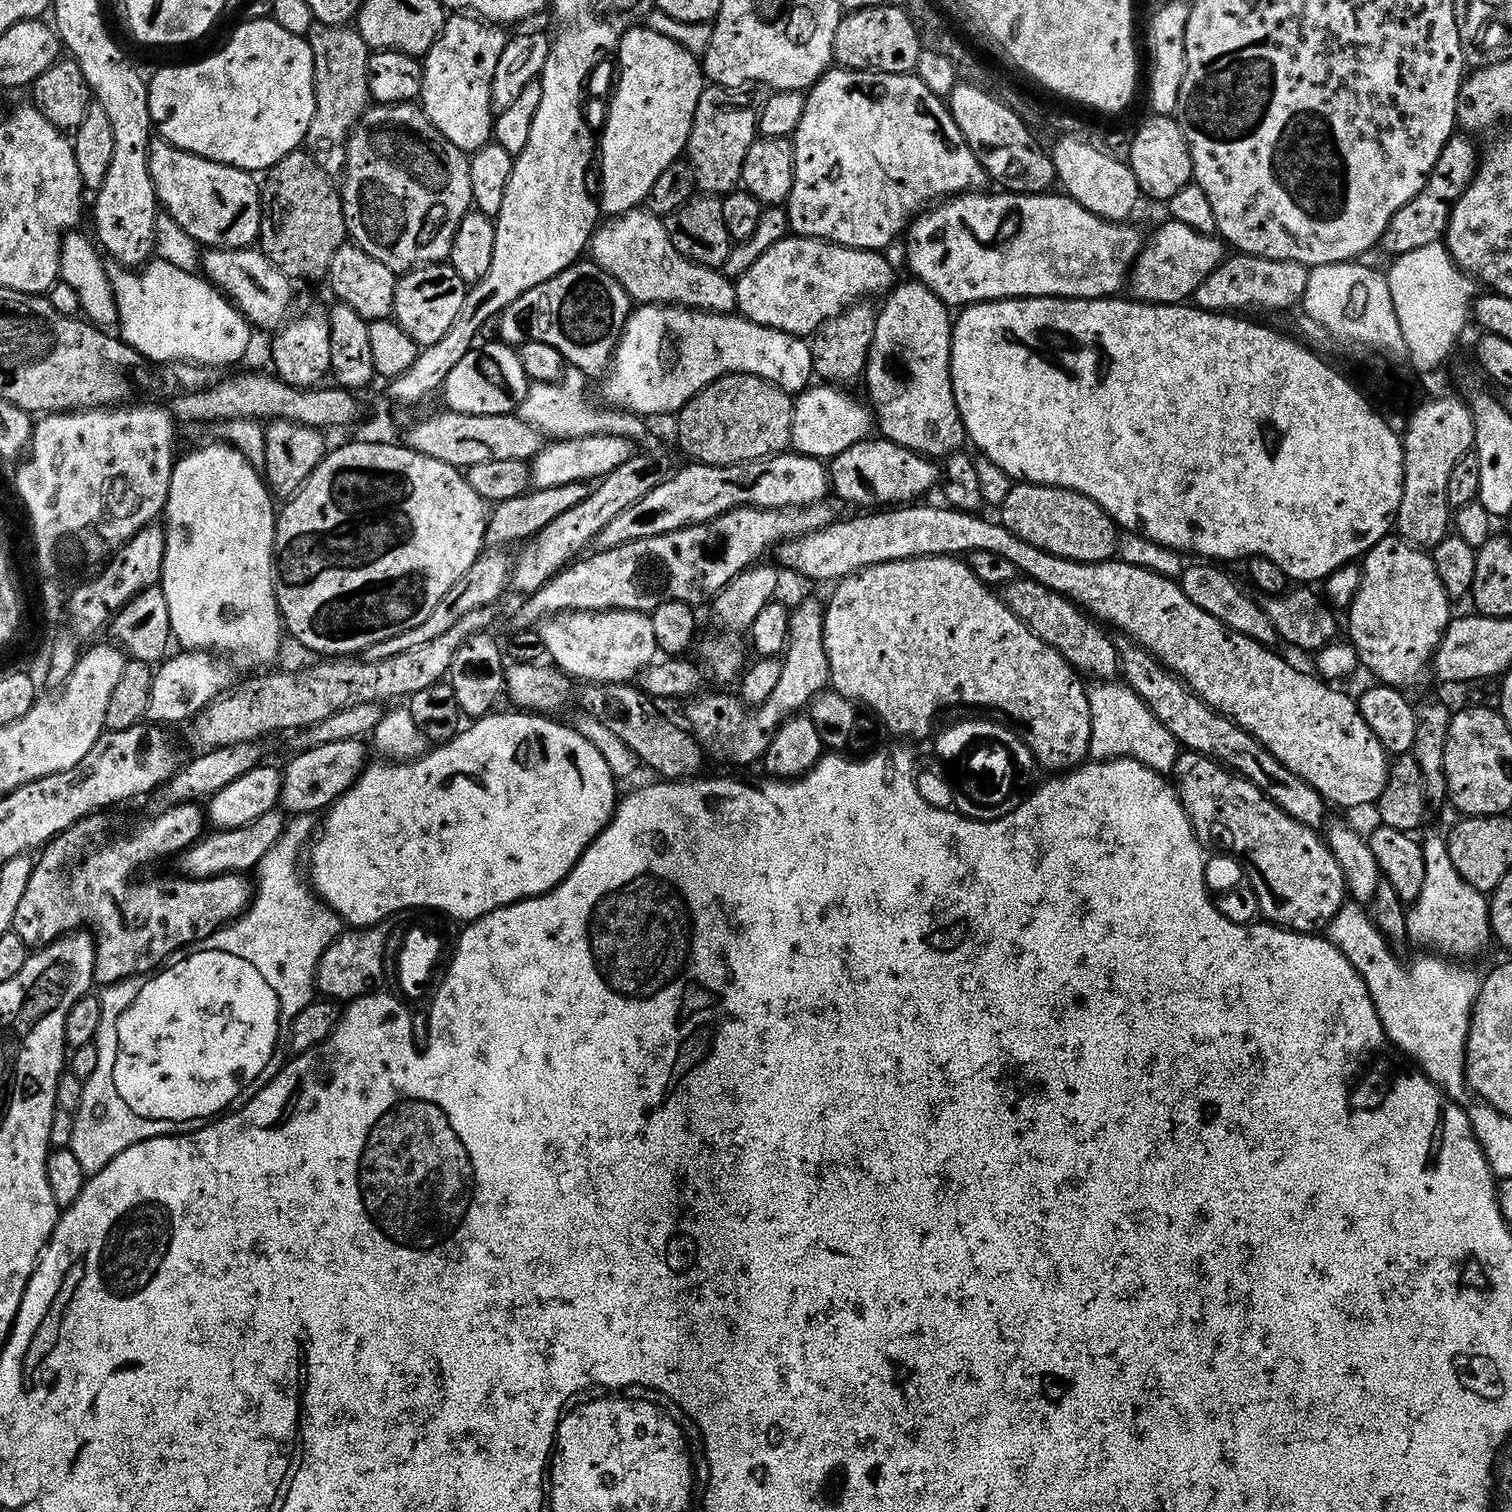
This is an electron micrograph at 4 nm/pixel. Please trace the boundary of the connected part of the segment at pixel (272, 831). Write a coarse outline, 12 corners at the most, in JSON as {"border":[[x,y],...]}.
{"border":[[283,811],[217,831],[179,853],[181,877],[259,869],[286,829]]}

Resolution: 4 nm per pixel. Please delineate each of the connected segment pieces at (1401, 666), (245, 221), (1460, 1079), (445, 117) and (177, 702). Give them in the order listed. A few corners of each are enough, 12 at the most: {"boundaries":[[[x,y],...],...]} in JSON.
{"boundaries":[[[1389,534],[1363,557],[1361,665],[1420,676],[1454,600],[1435,559]],[[167,142],[148,157],[163,211],[197,245],[259,241],[253,173]],[[1358,904],[1327,937],[1370,990],[1389,1043],[1467,1105],[1474,971],[1402,966]],[[449,17],[423,59],[420,104],[467,154],[492,138],[486,96],[503,29]],[[207,651],[165,659],[147,719],[183,725],[217,699],[224,676]]]}

